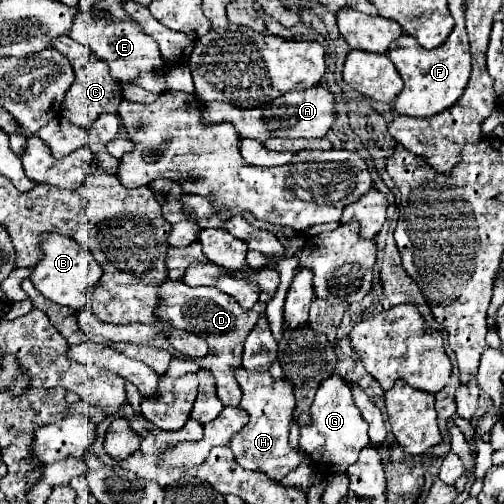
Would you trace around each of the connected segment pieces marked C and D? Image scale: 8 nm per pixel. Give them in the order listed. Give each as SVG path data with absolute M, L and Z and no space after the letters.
M58 37L52 41L52 47L56 47L62 55L66 55L74 67L74 75L76 81L72 83L72 87L66 91L66 97L62 101L62 117L66 117L70 123L82 127L82 129L90 129L90 125L94 123L94 119L100 113L118 113L118 105L122 101L122 87L118 81L114 81L108 75L108 65L104 61L100 61L96 55L92 55L92 51L80 43L76 43L70 37Z
M168 279L160 287L160 305L156 315L176 329L190 331L208 341L208 353L200 359L202 369L210 369L216 377L218 397L224 405L240 405L240 385L236 383L236 367L242 367L242 347L246 335L266 313L266 303L256 303L252 309L242 309L230 295L224 295L216 287L188 287L182 281Z

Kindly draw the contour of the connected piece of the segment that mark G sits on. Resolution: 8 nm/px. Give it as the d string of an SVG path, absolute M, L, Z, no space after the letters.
M332 375L320 383L310 405L310 419L312 423L300 429L300 449L306 451L308 457L328 473L346 471L358 461L358 453L370 443L368 423L364 423L358 407L352 401L350 385L340 375Z

